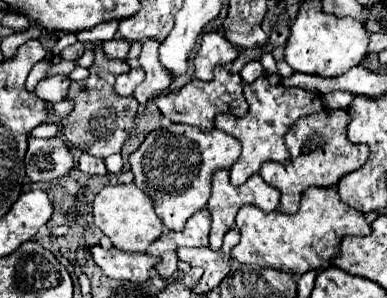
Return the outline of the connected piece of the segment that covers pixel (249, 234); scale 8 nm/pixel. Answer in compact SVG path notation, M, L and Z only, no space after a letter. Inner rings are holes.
M307 188L297 214L285 214L279 210L265 212L247 204L237 212L237 228L241 230L241 242L233 248L233 258L237 262L281 268L291 274L329 268L333 258L337 258L339 244L345 236L369 236L371 232L365 214L341 202L335 188Z

